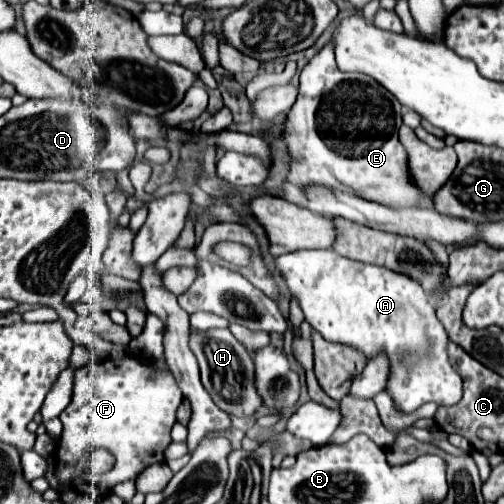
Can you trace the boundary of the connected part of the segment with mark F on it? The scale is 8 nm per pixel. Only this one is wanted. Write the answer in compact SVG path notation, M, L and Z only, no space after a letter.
M125 355L121 359L93 361L75 371L73 399L59 415L63 433L55 457L65 463L75 463L79 459L77 455L85 455L89 447L105 447L115 455L115 467L111 471L83 477L95 487L91 489L93 497L105 497L117 483L135 479L145 467L163 461L163 451L171 443L169 433L177 421L175 413L183 401L183 393L165 357L161 357L161 361L165 369L141 361L137 355Z

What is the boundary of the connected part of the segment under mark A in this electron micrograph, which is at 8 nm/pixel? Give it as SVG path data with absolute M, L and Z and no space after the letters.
M333 249L323 251L293 251L277 257L277 269L289 285L291 293L297 295L305 319L311 323L315 331L319 331L327 341L349 345L369 357L377 357L385 353L389 359L389 379L387 393L391 395L397 411L413 413L427 401L434 401L439 406L453 406L463 395L462 378L449 363L447 345L449 337L443 323L437 319L433 305L423 293L421 285L401 273L393 273L385 267L365 265L357 261L349 261L347 257L337 255Z

